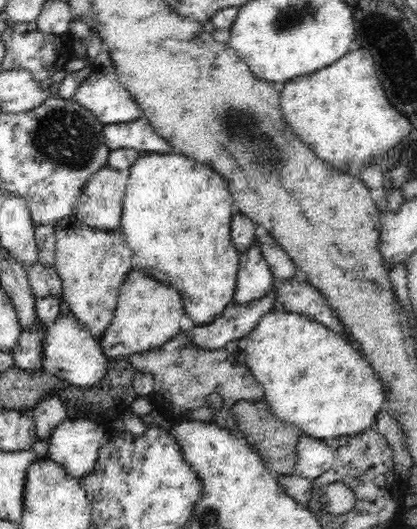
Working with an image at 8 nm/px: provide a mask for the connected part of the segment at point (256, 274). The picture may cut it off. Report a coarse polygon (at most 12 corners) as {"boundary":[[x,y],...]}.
{"boundary":[[260,243],[240,253],[233,302],[268,295],[273,273]]}

